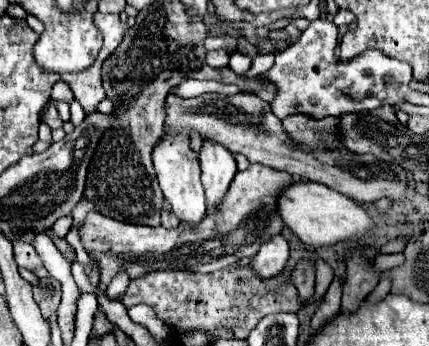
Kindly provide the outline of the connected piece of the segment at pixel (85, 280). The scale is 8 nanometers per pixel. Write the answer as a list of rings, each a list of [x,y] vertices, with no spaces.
[[[73,262],[71,272],[73,272],[73,278],[75,278],[75,282],[77,282],[77,286],[79,286],[79,290],[81,290],[81,292],[99,294],[99,288],[97,288],[97,286],[91,286],[91,282],[89,282],[89,274],[87,274],[87,268],[85,268],[83,264]]]

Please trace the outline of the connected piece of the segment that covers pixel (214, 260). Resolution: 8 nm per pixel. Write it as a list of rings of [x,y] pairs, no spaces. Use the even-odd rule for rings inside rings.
[[[251,164],[245,172],[237,172],[237,176],[231,182],[231,188],[223,196],[223,202],[215,208],[215,212],[207,212],[205,218],[199,224],[187,224],[181,222],[177,228],[151,228],[151,226],[139,226],[139,224],[127,224],[119,220],[111,220],[99,212],[87,214],[83,226],[79,228],[81,232],[81,242],[83,248],[95,256],[101,264],[101,288],[107,288],[111,278],[119,272],[119,268],[125,271],[130,280],[139,278],[143,272],[153,272],[153,270],[193,270],[193,272],[215,272],[219,268],[225,268],[229,264],[235,264],[237,260],[245,256],[255,256],[261,248],[263,242],[267,242],[273,234],[279,234],[283,230],[283,220],[277,214],[277,196],[283,188],[287,188],[291,182],[295,182],[287,172],[279,172],[273,168],[267,168],[263,164]]]

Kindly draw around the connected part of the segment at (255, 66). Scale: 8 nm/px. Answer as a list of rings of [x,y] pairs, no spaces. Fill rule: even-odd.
[[[273,54],[268,55],[259,55],[255,60],[253,60],[253,64],[251,64],[251,68],[247,70],[247,74],[243,76],[243,78],[257,78],[259,74],[263,74],[263,72],[267,72],[271,66],[273,66]]]

